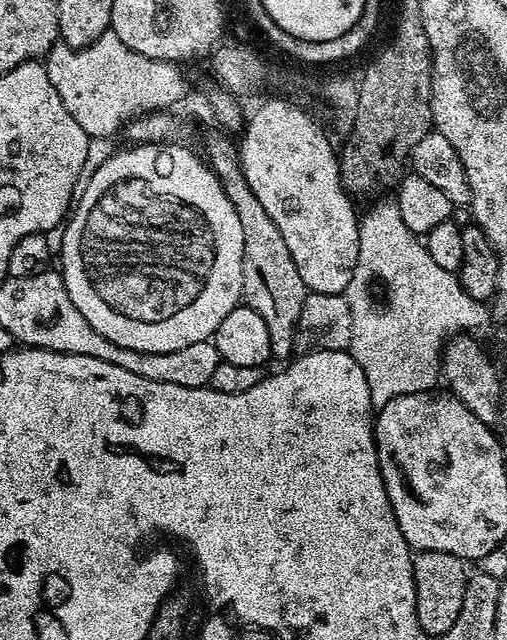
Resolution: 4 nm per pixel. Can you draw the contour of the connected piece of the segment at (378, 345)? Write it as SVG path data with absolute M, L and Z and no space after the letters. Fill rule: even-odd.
M393 198L371 205L369 213L360 217L359 258L343 295L347 306L351 306L351 342L347 350L355 362L359 362L363 378L367 378L367 390L371 390L374 409L387 406L391 398L399 398L403 394L434 391L439 384L441 354L447 338L464 330L473 330L469 328L481 328L488 322L489 312L491 316L491 308L486 301L471 298L454 273L442 270L431 259L424 243L414 232L407 230ZM373 280L381 280L385 287L385 304L373 301L373 292L369 289Z

